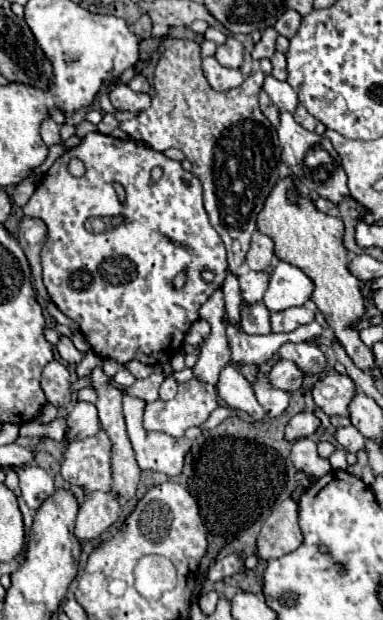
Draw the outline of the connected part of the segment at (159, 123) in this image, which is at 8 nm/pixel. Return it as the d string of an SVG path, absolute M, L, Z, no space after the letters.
M166 40L166 48L164 48L164 52L162 52L162 56L160 56L160 60L158 60L158 64L156 64L156 70L154 70L154 90L156 90L156 96L152 98L152 106L150 106L148 110L140 112L138 116L134 116L132 120L120 122L120 128L122 128L130 138L134 138L134 140L138 140L138 142L144 142L144 144L152 146L152 148L158 150L158 152L164 152L164 150L168 150L168 148L178 148L178 150L182 150L182 152L186 154L186 160L190 160L190 164L192 164L192 174L202 182L202 188L204 188L204 208L206 208L206 212L208 212L208 216L210 216L210 222L212 222L214 230L220 234L220 238L222 238L222 242L224 242L224 246L226 246L226 252L228 252L228 272L234 272L234 274L236 274L238 268L240 268L240 266L244 264L244 260L246 260L246 254L248 254L248 248L250 248L250 236L252 236L252 232L256 230L256 216L260 214L260 210L264 208L266 198L270 196L272 188L274 188L276 182L280 180L280 144L278 144L276 128L268 122L268 118L266 118L266 116L260 112L260 108L258 108L258 94L260 94L260 90L262 90L264 76L270 74L270 62L268 62L268 68L256 70L256 72L254 72L252 76L248 76L238 88L232 88L232 90L228 90L228 92L216 92L216 90L212 90L212 88L208 86L204 74L200 72L200 60L202 60L202 58L200 58L200 46L198 46L198 42L192 42L192 40Z

